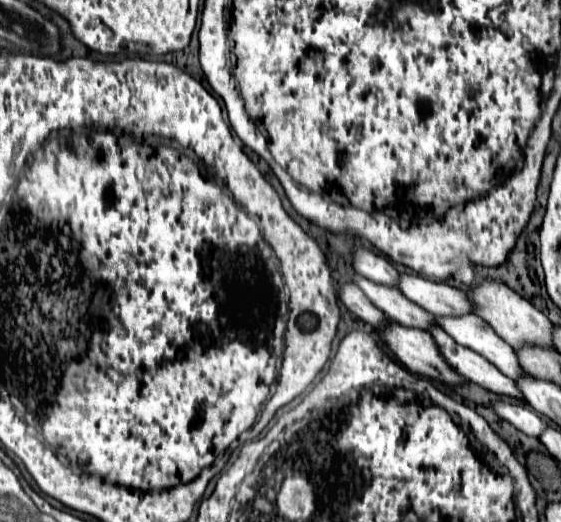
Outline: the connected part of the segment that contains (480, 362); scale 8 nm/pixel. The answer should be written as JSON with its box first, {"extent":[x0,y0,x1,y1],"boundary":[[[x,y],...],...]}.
{"extent":[431,329,523,401],"boundary":[[[431,329],[431,335],[435,337],[435,341],[439,343],[441,353],[445,355],[447,363],[457,369],[457,373],[461,373],[463,377],[467,377],[469,381],[489,389],[495,395],[501,397],[513,397],[513,399],[521,399],[523,401],[523,393],[519,393],[519,389],[515,389],[515,381],[509,379],[507,375],[503,375],[495,365],[491,365],[491,361],[487,361],[483,355],[471,351],[465,345],[455,343],[447,333],[443,333],[443,329]]]}

